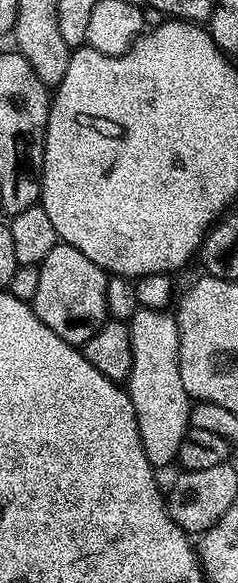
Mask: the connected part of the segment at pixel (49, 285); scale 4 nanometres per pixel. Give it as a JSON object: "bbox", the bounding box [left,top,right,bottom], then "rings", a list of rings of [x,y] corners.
{"bbox":[30,244,109,347],"rings":[[[63,244],[55,246],[39,267],[38,289],[30,303],[35,315],[38,316],[38,320],[42,320],[42,324],[46,324],[46,328],[50,328],[50,332],[62,336],[62,340],[66,340],[72,346],[83,347],[84,342],[90,340],[90,336],[94,336],[94,332],[98,332],[98,328],[103,326],[108,318],[106,284],[109,275],[98,264],[94,264],[94,260],[82,256],[78,248]]]}

